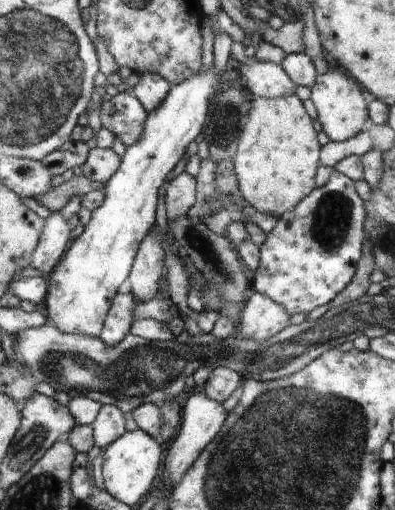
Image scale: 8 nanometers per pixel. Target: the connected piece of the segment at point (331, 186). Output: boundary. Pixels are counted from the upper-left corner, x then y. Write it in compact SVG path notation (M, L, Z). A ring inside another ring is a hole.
M332 168L330 178L322 188L314 188L292 210L280 216L276 226L268 232L268 238L262 242L262 246L258 246L260 264L258 270L254 272L254 282L250 284L250 290L258 294L266 294L268 298L284 306L290 314L298 314L298 312L308 314L312 308L334 300L346 288L346 284L352 282L350 278L354 278L352 274L356 274L354 268L358 266L364 254L364 240L366 240L364 234L366 206L356 196L352 184L354 182L348 176Z

